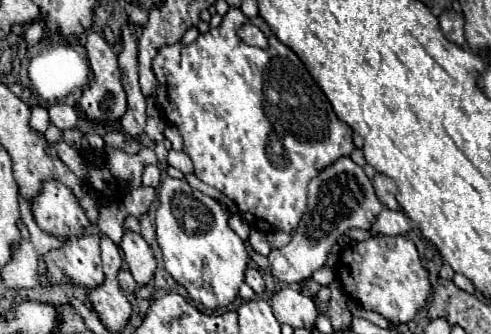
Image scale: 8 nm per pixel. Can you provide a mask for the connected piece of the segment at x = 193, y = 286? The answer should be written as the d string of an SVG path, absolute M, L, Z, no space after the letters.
M166 177L162 181L162 185L158 189L158 199L160 199L160 207L156 211L154 225L156 225L156 241L162 249L166 271L180 285L186 287L188 295L196 303L202 303L208 309L230 305L236 299L238 287L244 281L244 269L248 265L248 251L246 251L244 241L230 229L226 207L220 205L216 199L204 195L202 191L192 189L186 181L172 179L172 177Z

